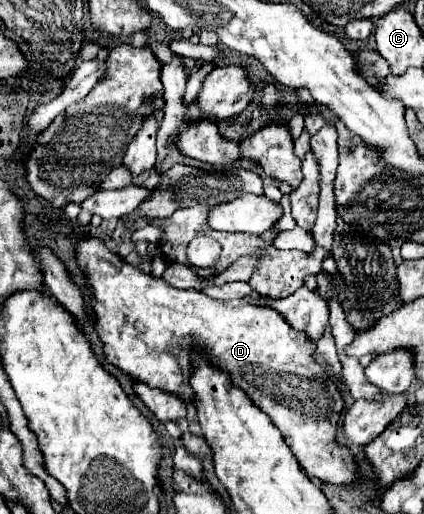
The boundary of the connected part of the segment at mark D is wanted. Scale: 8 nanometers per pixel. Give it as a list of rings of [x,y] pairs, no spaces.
[[[81,237],[75,247],[75,257],[79,263],[79,271],[87,277],[91,289],[89,305],[95,315],[95,329],[99,341],[103,343],[103,355],[107,363],[115,365],[137,381],[175,393],[183,401],[191,401],[193,391],[189,387],[189,355],[193,347],[199,347],[213,363],[217,363],[221,369],[227,369],[233,383],[243,389],[263,413],[271,417],[275,427],[283,433],[285,443],[293,451],[301,469],[311,479],[321,479],[323,483],[333,485],[353,485],[359,479],[355,457],[335,439],[337,421],[345,405],[343,395],[337,389],[337,383],[333,381],[329,369],[317,363],[315,345],[307,341],[305,333],[297,333],[297,329],[291,329],[281,313],[271,307],[257,307],[241,299],[217,301],[199,291],[175,289],[163,279],[147,275],[137,267],[125,263],[97,237]]]

